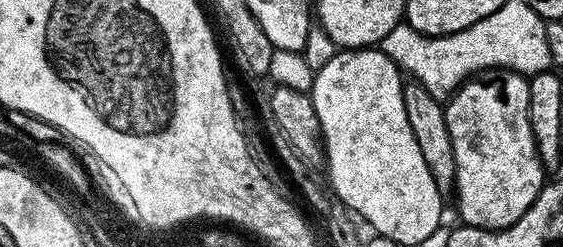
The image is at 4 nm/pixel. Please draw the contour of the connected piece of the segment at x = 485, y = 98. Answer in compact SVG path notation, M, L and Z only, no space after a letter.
M493 69L466 80L457 91L453 91L444 103L446 129L450 129L450 141L454 151L456 166L456 211L460 214L459 222L470 227L481 227L487 231L501 231L503 227L514 225L526 209L538 197L541 187L546 182L546 168L540 162L536 151L536 138L530 125L530 93L528 79L517 71Z

